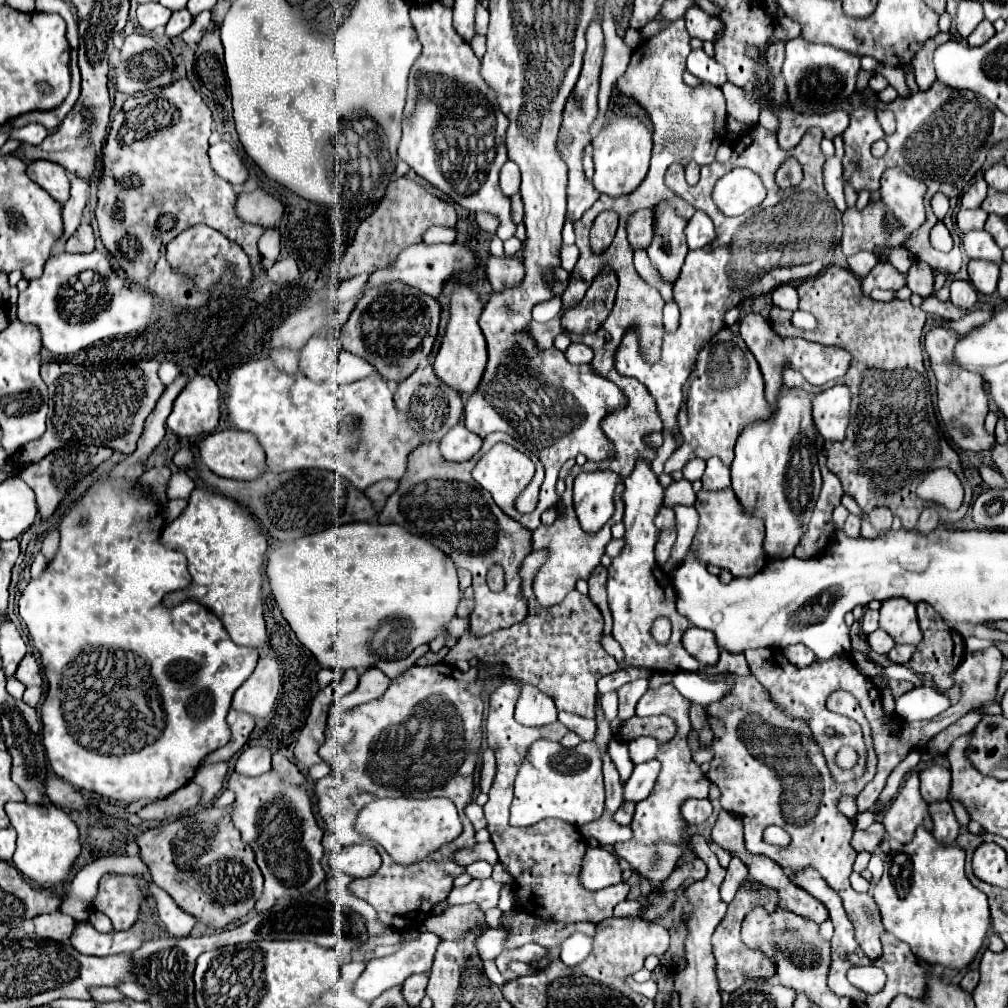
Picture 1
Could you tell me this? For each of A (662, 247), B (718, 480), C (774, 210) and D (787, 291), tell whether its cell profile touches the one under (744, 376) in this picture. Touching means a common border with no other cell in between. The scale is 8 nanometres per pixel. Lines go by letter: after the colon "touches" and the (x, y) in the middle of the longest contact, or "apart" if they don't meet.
A: apart
B: touches (720, 459)
C: touches (688, 378)
D: apart

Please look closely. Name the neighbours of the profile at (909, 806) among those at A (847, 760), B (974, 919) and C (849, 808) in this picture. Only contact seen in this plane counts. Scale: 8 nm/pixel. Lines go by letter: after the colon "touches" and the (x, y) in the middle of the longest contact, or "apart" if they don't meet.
A: apart
B: touches (914, 833)
C: apart

